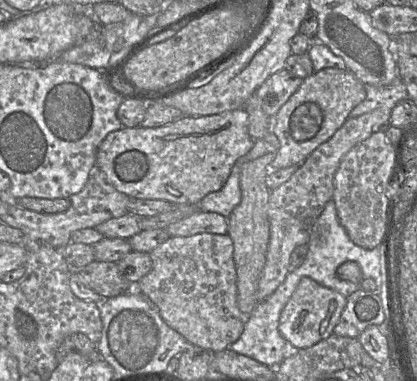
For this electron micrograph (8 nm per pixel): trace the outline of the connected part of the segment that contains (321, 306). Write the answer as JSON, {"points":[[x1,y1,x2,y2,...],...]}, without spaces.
{"points":[[302,277,296,290,281,311,278,330,293,349,311,347,333,334,346,298,332,289,321,286,308,277]]}

